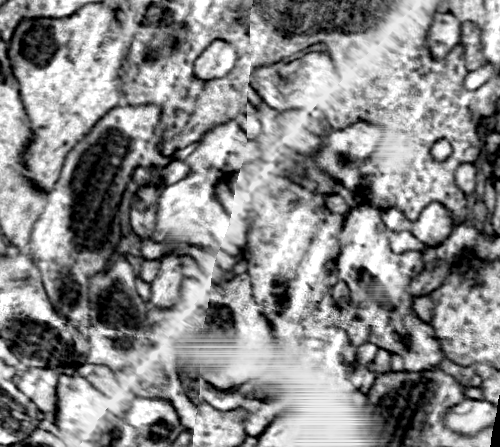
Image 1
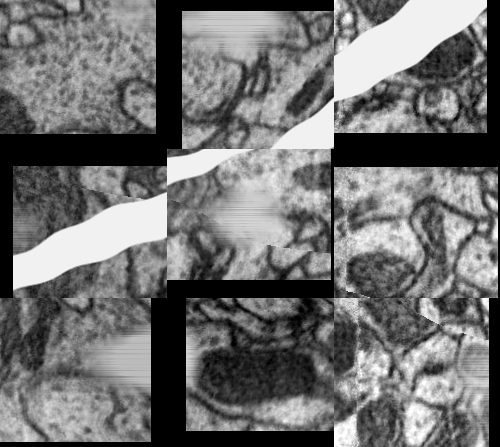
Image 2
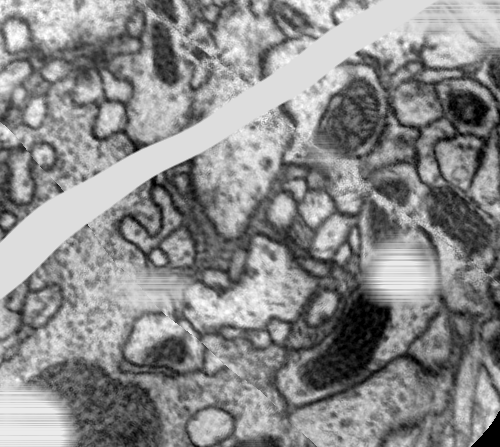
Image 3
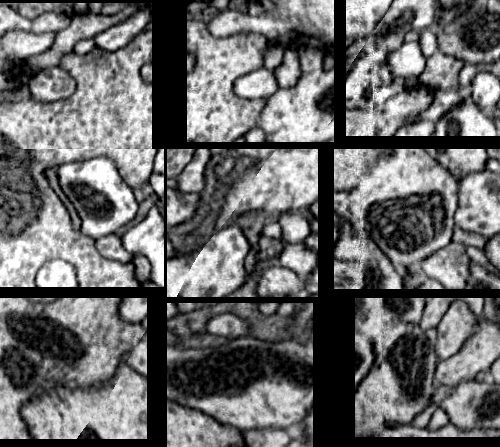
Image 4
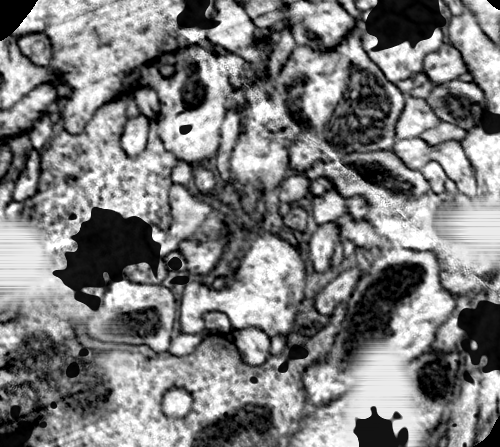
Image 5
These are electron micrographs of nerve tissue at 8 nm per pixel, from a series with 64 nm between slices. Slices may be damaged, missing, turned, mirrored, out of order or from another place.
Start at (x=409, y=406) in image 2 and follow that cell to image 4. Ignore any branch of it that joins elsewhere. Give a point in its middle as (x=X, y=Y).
(x=479, y=353)

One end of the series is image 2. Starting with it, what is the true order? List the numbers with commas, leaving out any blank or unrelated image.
2, 1, 3, 4, 5

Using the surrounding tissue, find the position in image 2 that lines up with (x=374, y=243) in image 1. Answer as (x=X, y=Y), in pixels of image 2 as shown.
(x=271, y=96)

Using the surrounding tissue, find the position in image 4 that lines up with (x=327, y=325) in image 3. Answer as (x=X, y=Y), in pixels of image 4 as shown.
(x=206, y=339)

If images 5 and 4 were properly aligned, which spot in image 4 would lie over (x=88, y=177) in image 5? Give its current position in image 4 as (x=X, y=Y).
(x=197, y=73)

